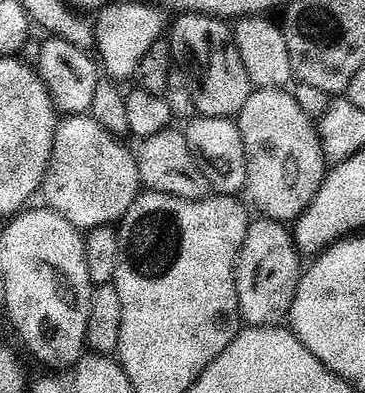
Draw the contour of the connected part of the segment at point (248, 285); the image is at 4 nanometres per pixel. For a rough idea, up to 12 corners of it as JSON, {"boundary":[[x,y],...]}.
{"boundary":[[255,217],[234,276],[250,328],[290,317],[304,262],[291,227]]}

